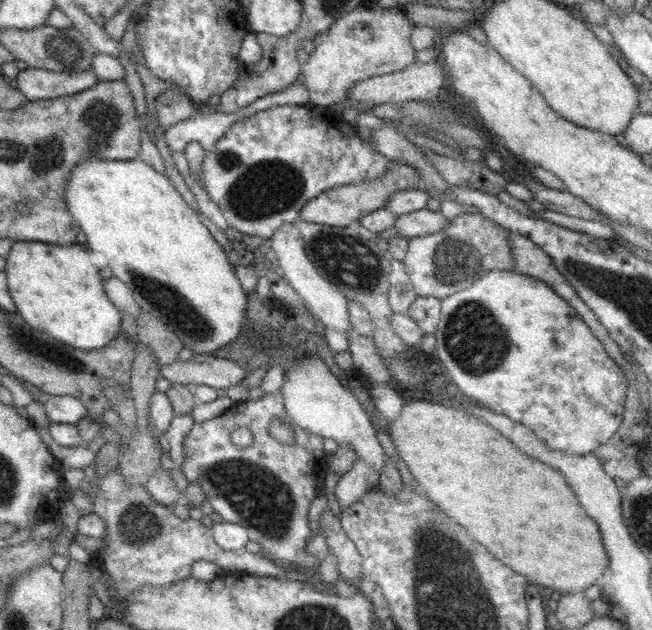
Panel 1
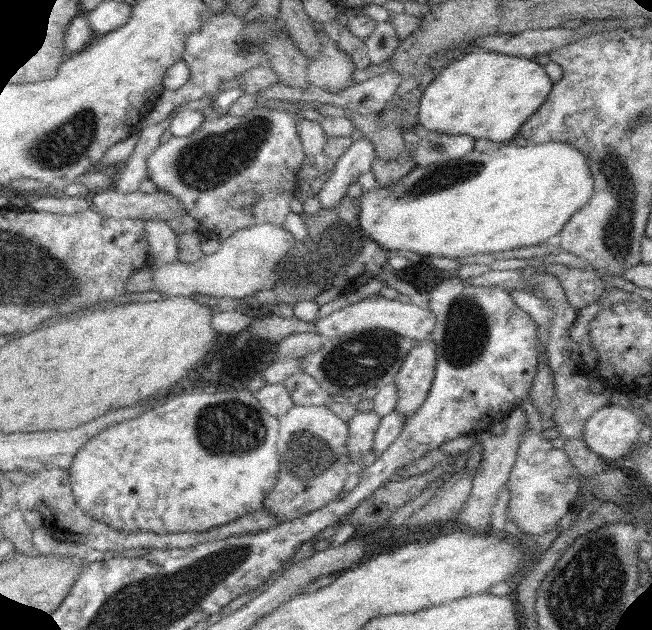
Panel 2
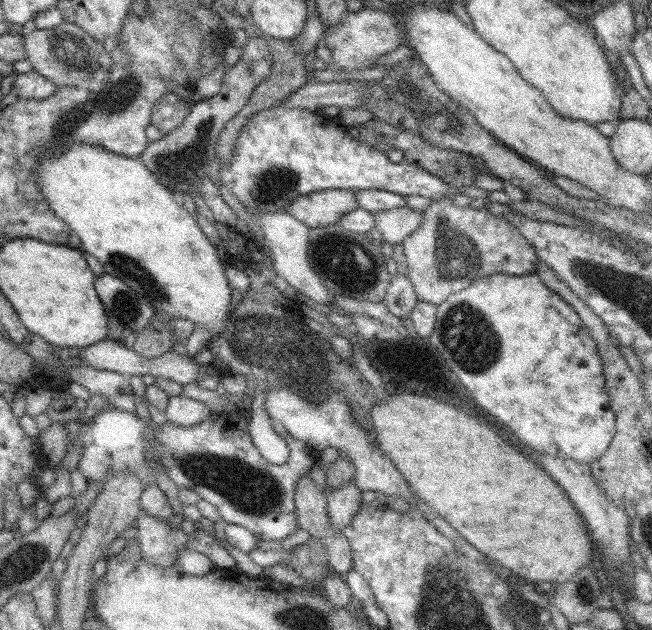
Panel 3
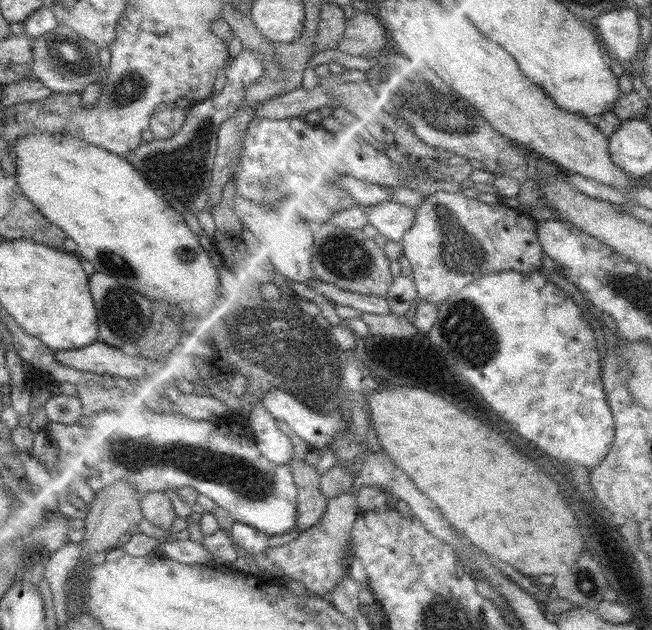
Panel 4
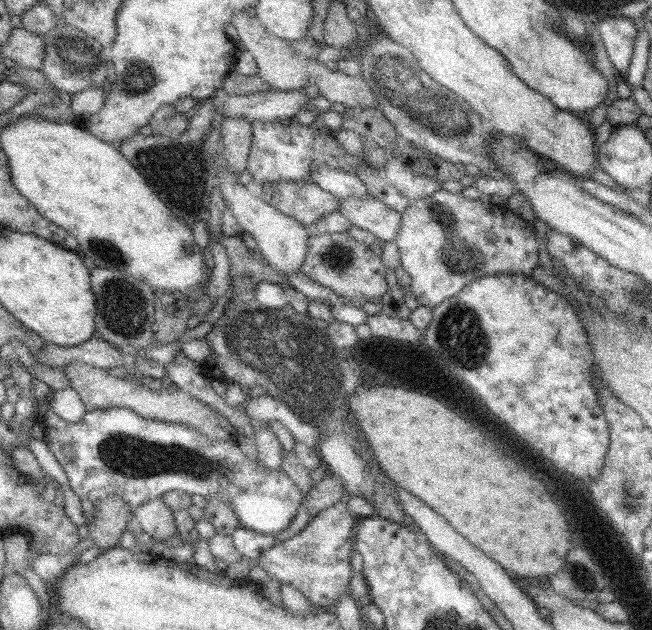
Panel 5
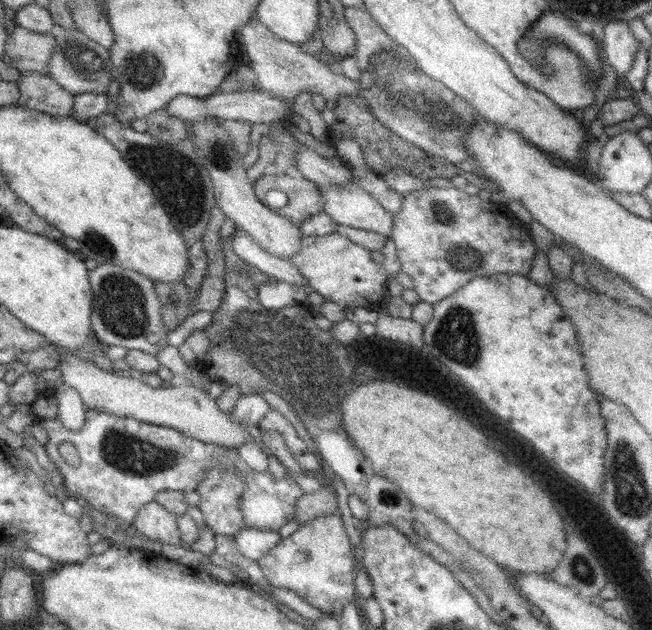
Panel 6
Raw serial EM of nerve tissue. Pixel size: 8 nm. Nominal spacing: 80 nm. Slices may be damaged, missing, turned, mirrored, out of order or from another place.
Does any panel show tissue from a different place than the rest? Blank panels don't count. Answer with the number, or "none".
none

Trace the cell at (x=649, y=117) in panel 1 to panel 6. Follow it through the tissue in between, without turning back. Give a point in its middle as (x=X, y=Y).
(x=625, y=166)

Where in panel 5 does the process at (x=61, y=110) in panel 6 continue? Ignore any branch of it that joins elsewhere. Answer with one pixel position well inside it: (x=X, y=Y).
(x=39, y=92)

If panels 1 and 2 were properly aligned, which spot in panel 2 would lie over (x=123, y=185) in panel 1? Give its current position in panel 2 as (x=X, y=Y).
(x=542, y=209)

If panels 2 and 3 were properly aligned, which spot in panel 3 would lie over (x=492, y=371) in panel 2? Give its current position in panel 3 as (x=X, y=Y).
(x=288, y=144)

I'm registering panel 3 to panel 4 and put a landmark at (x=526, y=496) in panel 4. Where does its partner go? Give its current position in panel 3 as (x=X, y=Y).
(x=523, y=499)

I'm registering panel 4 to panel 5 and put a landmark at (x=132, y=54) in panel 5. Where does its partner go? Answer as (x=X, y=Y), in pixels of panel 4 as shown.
(x=129, y=57)

